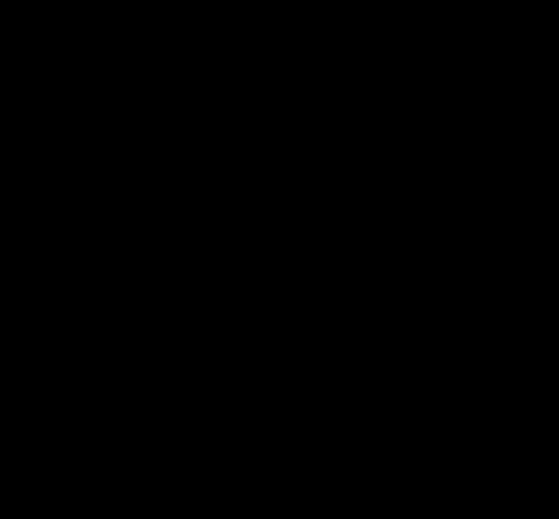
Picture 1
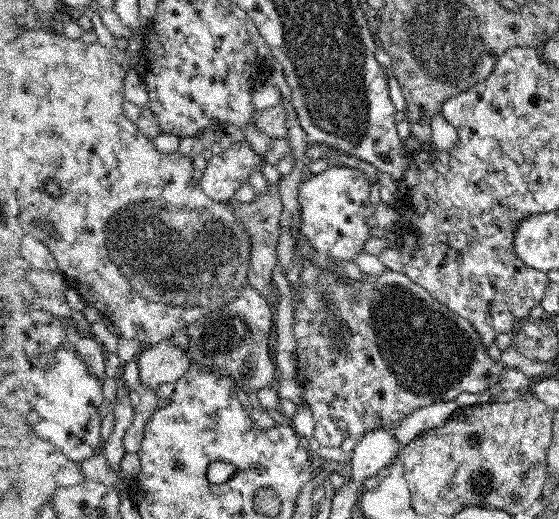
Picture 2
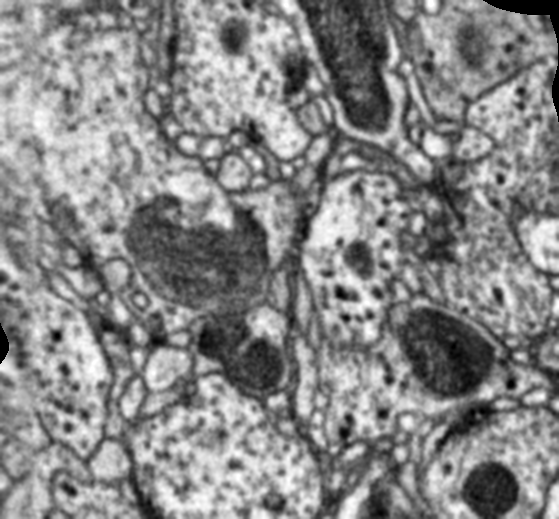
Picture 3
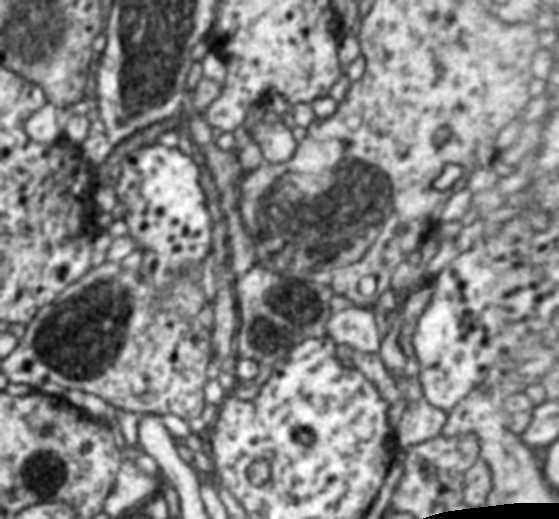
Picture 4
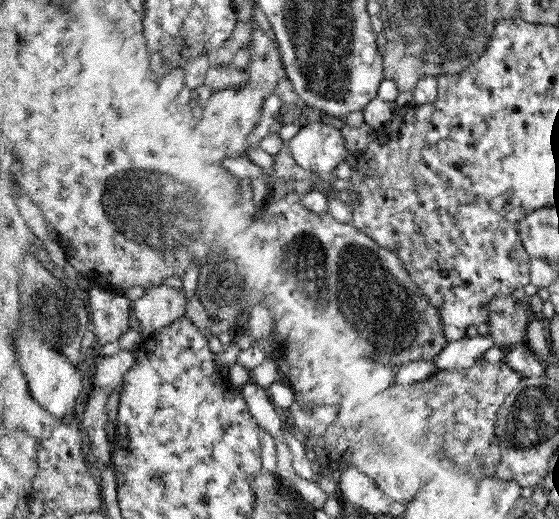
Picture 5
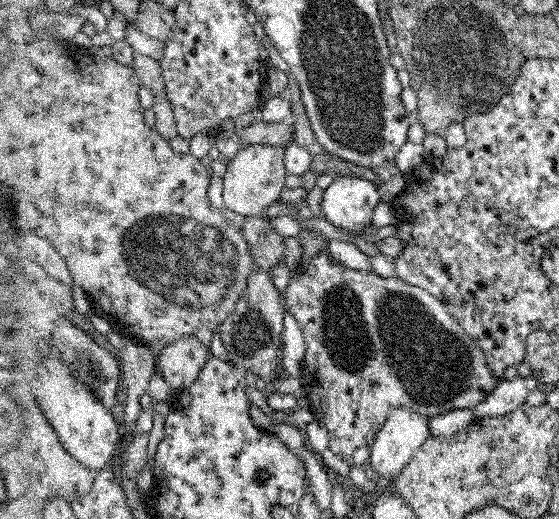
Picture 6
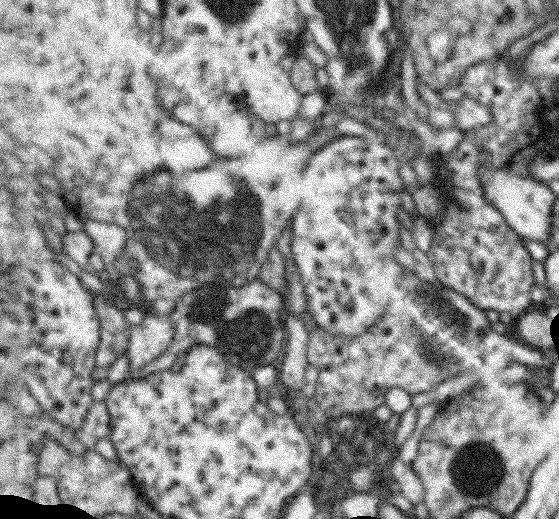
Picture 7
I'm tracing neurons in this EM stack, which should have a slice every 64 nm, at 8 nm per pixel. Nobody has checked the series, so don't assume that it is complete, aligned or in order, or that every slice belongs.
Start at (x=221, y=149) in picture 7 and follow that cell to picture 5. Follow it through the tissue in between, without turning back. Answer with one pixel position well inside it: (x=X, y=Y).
(x=228, y=120)

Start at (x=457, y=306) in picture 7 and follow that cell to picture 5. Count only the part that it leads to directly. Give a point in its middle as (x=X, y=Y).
(x=327, y=293)

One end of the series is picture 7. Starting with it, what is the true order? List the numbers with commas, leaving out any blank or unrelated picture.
7, 3, 4, 2, 6, 5

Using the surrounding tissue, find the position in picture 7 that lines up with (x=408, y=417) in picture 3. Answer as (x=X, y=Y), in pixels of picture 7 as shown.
(x=397, y=393)

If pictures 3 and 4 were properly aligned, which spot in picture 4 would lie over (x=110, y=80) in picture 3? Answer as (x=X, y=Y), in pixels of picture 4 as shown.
(x=399, y=41)

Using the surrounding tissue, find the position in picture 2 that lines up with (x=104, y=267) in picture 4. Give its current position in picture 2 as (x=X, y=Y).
(x=400, y=284)

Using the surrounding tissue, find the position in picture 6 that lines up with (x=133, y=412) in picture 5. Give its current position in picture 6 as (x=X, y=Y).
(x=169, y=460)

